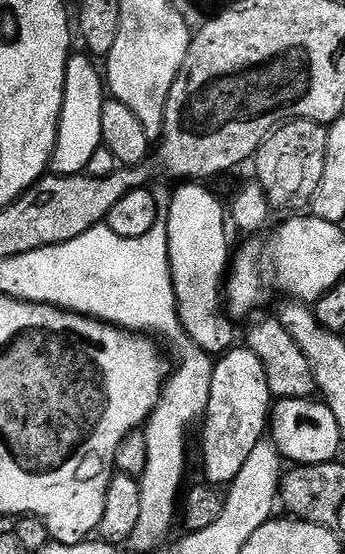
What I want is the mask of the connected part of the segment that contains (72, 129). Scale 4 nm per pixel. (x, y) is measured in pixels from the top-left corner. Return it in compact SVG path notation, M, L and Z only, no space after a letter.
M73 53L67 58L62 113L59 116L58 135L49 166L56 176L78 176L87 168L93 151L102 148L101 120L107 95L103 81L95 74L94 60L85 53Z

